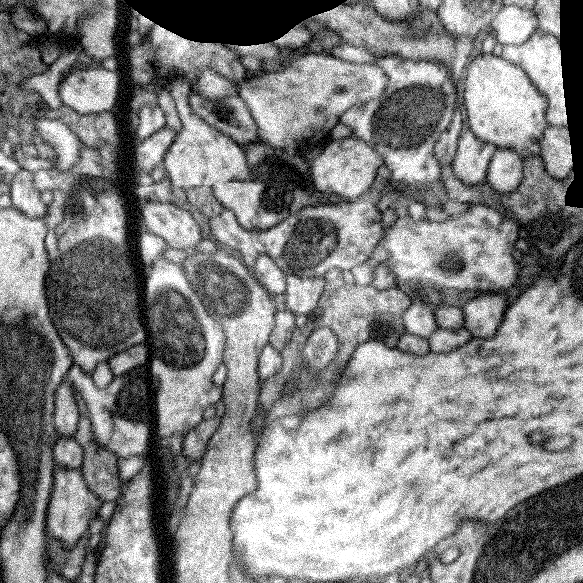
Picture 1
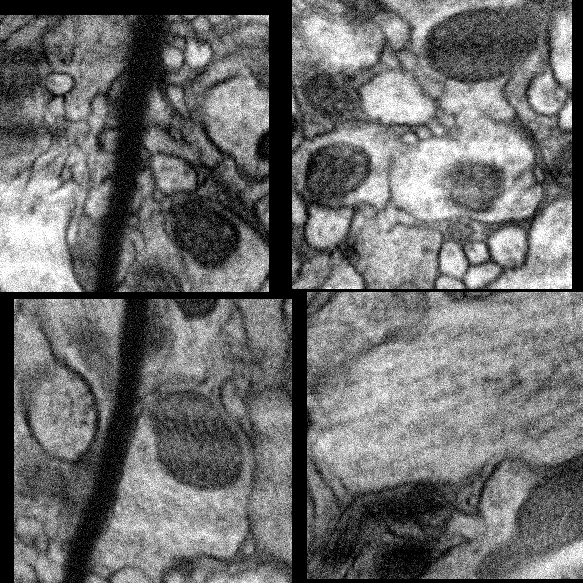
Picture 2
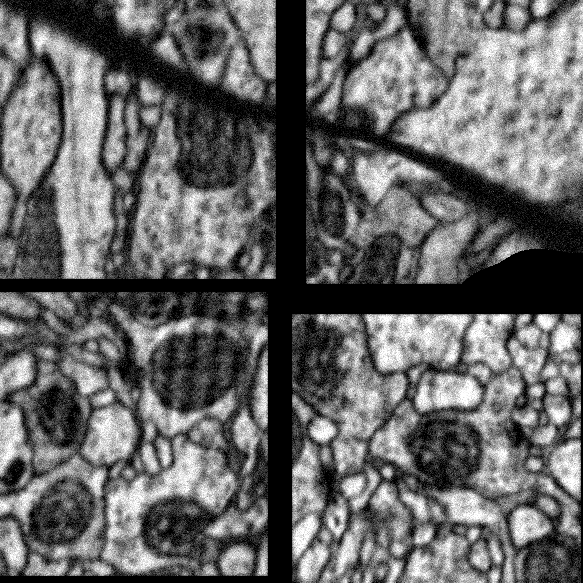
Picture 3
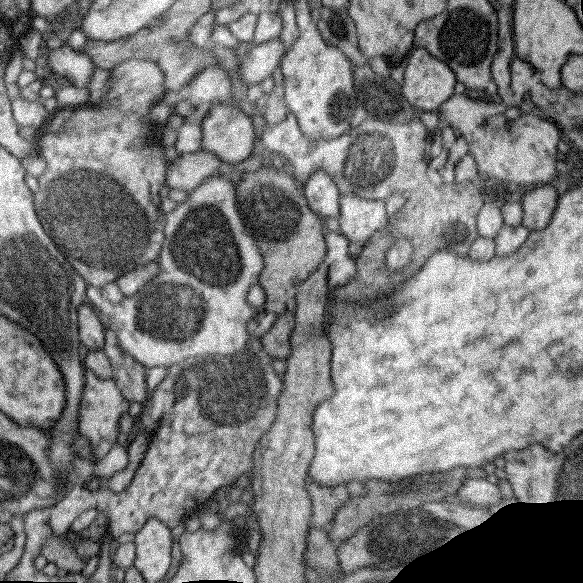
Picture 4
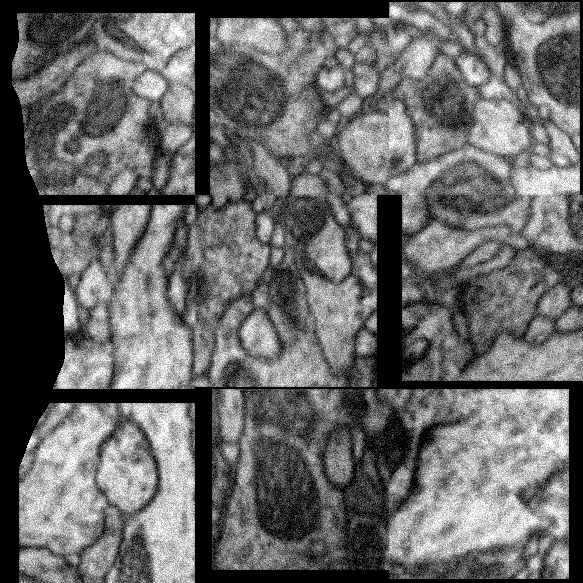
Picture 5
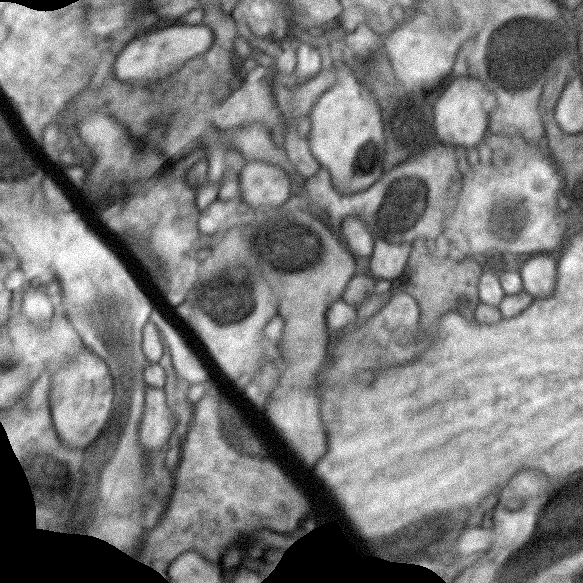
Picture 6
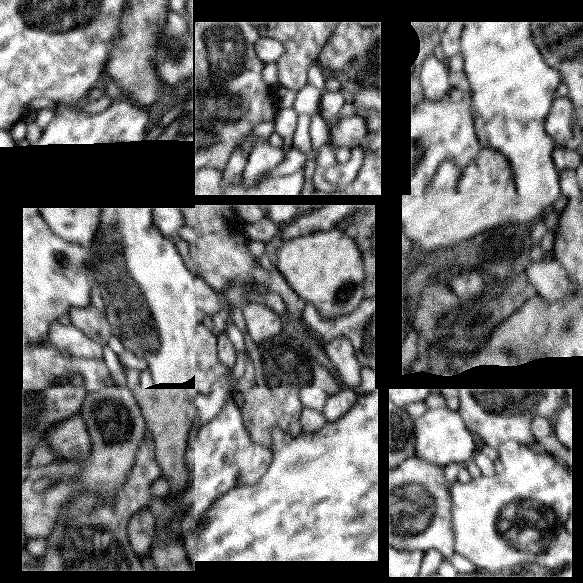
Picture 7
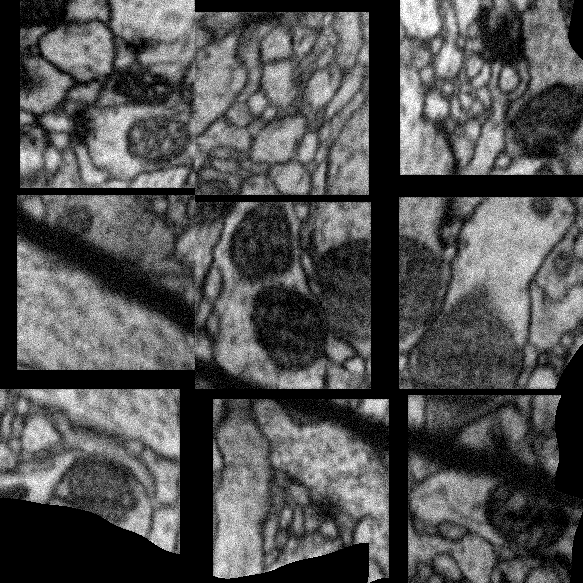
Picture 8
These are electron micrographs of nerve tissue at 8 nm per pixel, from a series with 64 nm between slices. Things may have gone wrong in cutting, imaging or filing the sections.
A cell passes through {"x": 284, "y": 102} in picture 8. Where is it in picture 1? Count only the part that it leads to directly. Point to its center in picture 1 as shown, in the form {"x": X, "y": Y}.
{"x": 150, "y": 153}

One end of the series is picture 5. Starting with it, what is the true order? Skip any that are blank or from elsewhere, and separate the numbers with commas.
5, 3, 7, 2, 6, 1, 4, 8

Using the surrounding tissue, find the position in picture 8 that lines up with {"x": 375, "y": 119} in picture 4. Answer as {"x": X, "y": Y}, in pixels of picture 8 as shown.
{"x": 156, "y": 102}

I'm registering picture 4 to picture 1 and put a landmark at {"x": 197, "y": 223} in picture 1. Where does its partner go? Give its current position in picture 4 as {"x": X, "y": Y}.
{"x": 255, "y": 131}

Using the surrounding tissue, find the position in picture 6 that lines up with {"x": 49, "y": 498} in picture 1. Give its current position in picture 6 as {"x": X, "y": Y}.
{"x": 139, "y": 413}

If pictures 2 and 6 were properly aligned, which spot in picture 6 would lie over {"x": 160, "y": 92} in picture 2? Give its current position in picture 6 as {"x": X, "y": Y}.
{"x": 270, "y": 91}

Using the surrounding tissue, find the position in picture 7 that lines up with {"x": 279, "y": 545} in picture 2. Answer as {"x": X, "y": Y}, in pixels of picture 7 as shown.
{"x": 133, "y": 90}

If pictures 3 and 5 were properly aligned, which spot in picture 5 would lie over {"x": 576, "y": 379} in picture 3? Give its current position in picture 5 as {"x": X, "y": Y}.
{"x": 387, "y": 52}

